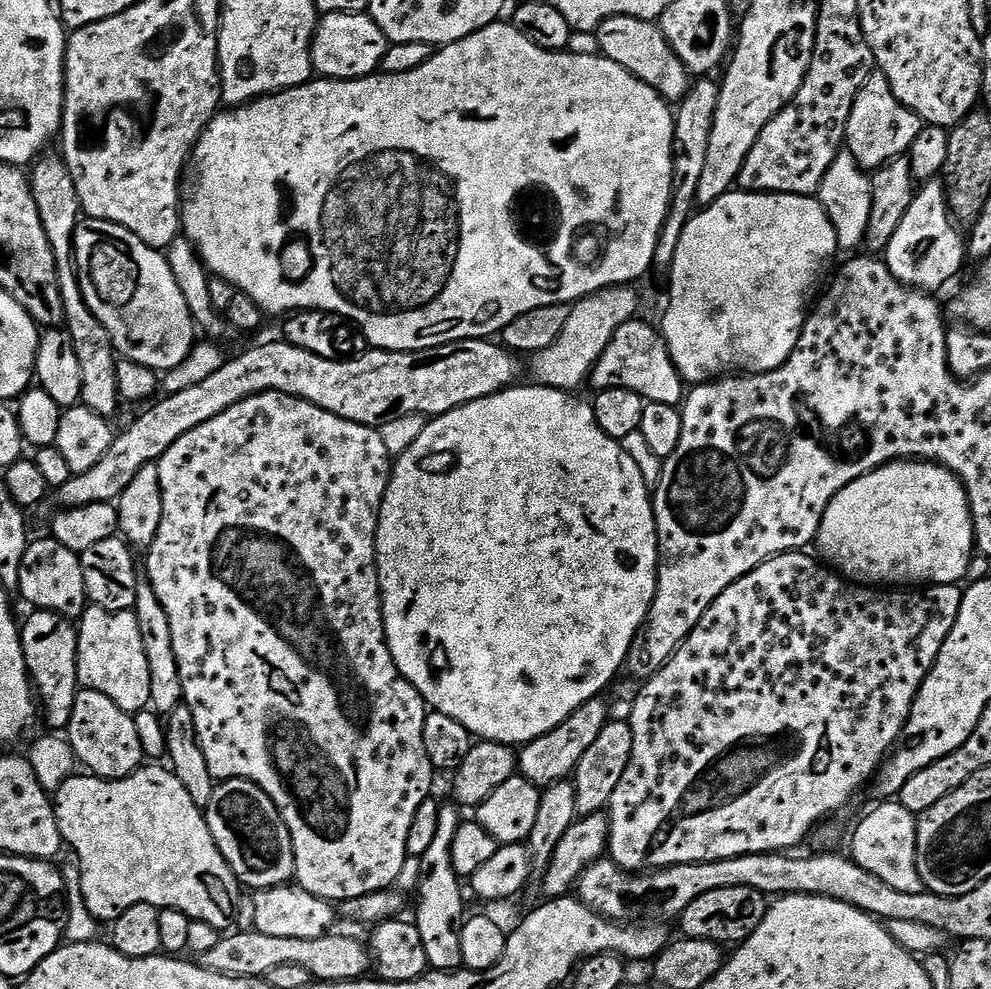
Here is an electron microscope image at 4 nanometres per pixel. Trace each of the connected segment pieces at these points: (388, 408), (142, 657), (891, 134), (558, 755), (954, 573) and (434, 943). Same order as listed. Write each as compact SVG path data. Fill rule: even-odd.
M277 338L273 344L260 344L257 348L248 348L241 356L228 358L220 370L215 371L210 378L203 379L196 386L187 387L173 396L164 396L157 399L151 406L145 407L140 417L113 439L110 450L86 474L72 475L66 486L55 489L56 508L77 508L91 504L110 504L120 499L122 490L130 486L130 481L142 466L157 463L182 434L190 434L202 422L210 422L210 418L218 418L230 406L238 406L246 398L263 392L281 392L290 394L299 400L305 400L315 406L326 410L330 414L338 414L338 418L346 418L350 422L358 422L367 428L379 428L386 422L394 422L398 418L418 416L421 418L435 418L454 410L463 404L481 400L492 396L495 392L503 392L513 383L516 376L517 357L507 348L491 339L459 340L450 342L446 346L438 346L421 352L382 352L369 350L362 356L354 356L350 360L327 360L310 350L302 350L296 344L290 344Z
M91 605L85 609L79 621L77 636L81 685L106 694L122 711L133 716L145 711L150 700L150 670L135 613L107 611L105 608ZM88 669L97 676L88 676Z
M873 71L862 86L854 106L850 110L850 122L846 126L846 151L865 170L881 168L888 160L907 153L908 148L918 138L922 121L909 108L902 106L886 82L886 74Z
M597 698L586 702L578 710L574 710L574 714L570 714L570 718L566 718L566 722L562 722L558 727L546 734L542 734L542 738L534 738L529 744L523 745L518 752L519 775L541 790L548 788L552 784L557 784L560 780L569 779L575 773L578 762L582 762L582 754L586 754L587 748L598 739L598 734L610 719L608 708L602 701L603 699Z
M897 460L850 482L850 486L832 499L814 544L820 547L819 555L851 583L861 586L931 586L961 583L960 579L972 564L975 541L968 495L954 473L931 462Z
M455 803L443 805L438 814L438 831L434 833L434 842L426 854L418 857L420 873L416 876L416 917L414 923L422 938L422 947L426 950L429 969L437 972L455 972L464 963L462 958L462 930L464 912L464 892L460 889L461 877L454 870L450 858L450 846L454 844L454 834L462 822L462 812Z

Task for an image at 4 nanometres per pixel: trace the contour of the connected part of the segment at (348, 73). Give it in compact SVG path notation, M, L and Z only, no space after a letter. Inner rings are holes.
M326 12L319 17L316 32L312 35L312 70L317 77L326 80L360 80L364 76L373 75L380 68L389 46L386 34L382 34L371 15L363 12Z

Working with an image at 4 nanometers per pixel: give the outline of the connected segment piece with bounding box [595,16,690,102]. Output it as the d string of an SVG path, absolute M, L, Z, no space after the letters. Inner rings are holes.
M611 16L603 20L595 31L600 52L610 62L618 62L634 78L646 82L659 96L669 102L678 102L688 93L690 73L688 67L674 54L670 42L662 34L659 23L639 20L633 16Z

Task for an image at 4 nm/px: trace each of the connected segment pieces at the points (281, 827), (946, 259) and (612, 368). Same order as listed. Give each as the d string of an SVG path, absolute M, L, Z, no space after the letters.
M254 782L217 783L203 813L222 858L226 858L230 870L245 889L283 888L293 883L296 859L290 830L282 822L272 799Z
M939 179L921 183L916 197L910 202L910 210L906 210L906 218L902 218L898 230L894 230L894 238L888 243L886 263L890 274L907 288L939 293L939 288L950 283L964 268L966 240L960 235L961 229L948 213L943 183Z
M640 319L627 320L616 331L610 346L602 350L602 356L592 368L590 384L593 384L593 389L596 390L634 390L646 402L677 406L686 395L686 382L674 366L668 343L664 341L663 335L657 329L655 332L646 321Z

